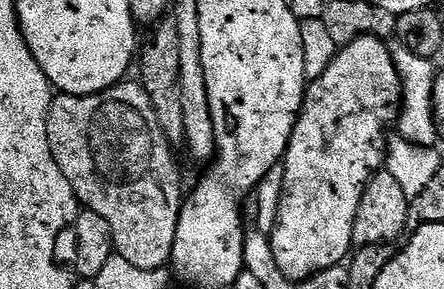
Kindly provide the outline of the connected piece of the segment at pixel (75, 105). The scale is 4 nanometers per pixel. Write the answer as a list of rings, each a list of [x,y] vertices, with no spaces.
[[[138,82],[127,83],[117,83],[111,88],[106,88],[104,92],[98,92],[92,96],[56,95],[51,101],[51,109],[47,119],[49,146],[57,166],[61,166],[61,174],[65,174],[69,186],[73,186],[73,194],[79,200],[80,205],[88,212],[101,214],[101,218],[105,218],[105,222],[109,222],[109,230],[113,234],[113,242],[115,243],[114,255],[125,258],[125,262],[137,266],[137,270],[157,270],[158,268],[167,268],[171,263],[173,242],[177,238],[179,209],[185,199],[185,191],[183,192],[182,186],[179,185],[179,168],[175,165],[174,154],[171,153],[174,152],[173,145],[165,138],[165,134],[161,130],[161,122],[157,122],[157,114],[149,102],[149,94],[145,94],[142,84]]]

